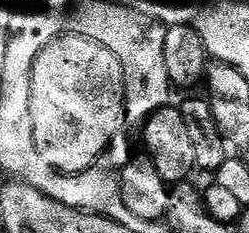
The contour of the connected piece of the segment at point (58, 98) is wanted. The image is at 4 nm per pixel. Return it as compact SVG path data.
M64 34L52 40L34 59L30 79L30 123L34 123L34 147L38 147L40 158L65 175L84 173L95 165L125 128L124 79L121 60L110 47L102 47L102 43L80 34Z

